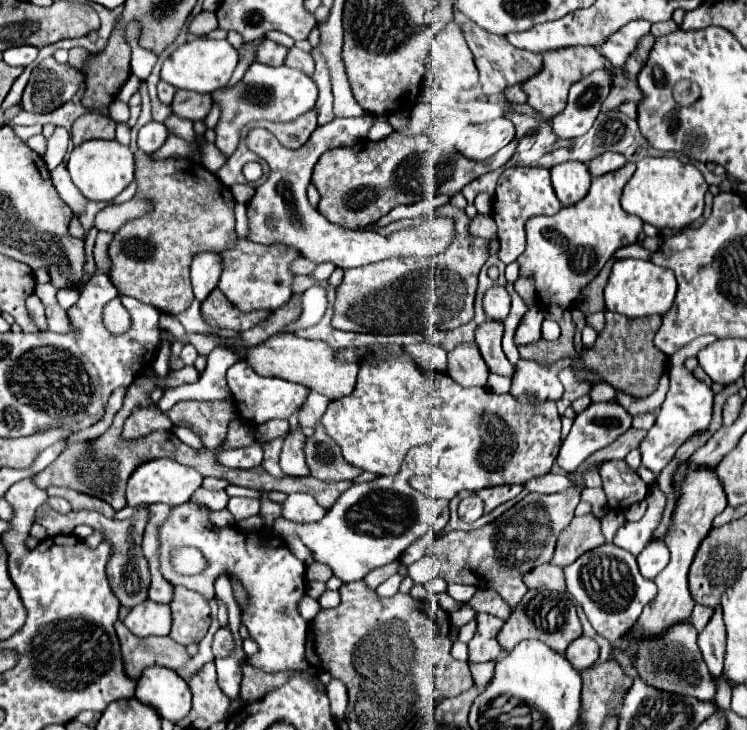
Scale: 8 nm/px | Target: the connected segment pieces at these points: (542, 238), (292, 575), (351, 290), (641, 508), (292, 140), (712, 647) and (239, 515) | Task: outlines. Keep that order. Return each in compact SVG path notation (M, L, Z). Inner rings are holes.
M636 163L596 177L588 195L570 205L562 207L550 217L532 217L526 223L526 251L516 259L520 265L520 277L532 277L536 297L542 307L556 303L558 307L570 309L582 295L582 289L592 283L604 263L624 245L636 243L642 233L643 221L628 215L620 207L620 195L628 179L632 177Z
M184 503L172 509L170 517L160 527L160 565L162 575L172 585L184 585L208 599L214 599L214 579L224 571L236 575L246 587L250 601L248 609L242 611L242 623L248 627L250 637L258 643L258 655L250 657L254 667L262 671L284 671L284 669L308 669L306 661L306 629L308 623L298 615L296 603L306 593L304 563L296 559L286 543L276 535L262 535L258 531L240 531L238 527L216 527L208 521L206 511L198 503ZM178 547L196 547L206 559L206 569L200 575L180 575L172 567L172 551Z
M448 203L438 207L436 215L448 215L456 221L456 239L452 239L448 249L434 257L396 257L344 271L344 279L336 289L332 327L362 327L362 333L390 335L426 333L432 325L434 329L450 331L470 321L474 289L478 273L490 257L490 241L468 235L466 225L470 219L464 209L454 209Z
M640 501L640 503L634 503L632 507L626 509L626 521L638 521L642 515L646 513L646 501Z
M308 111L302 117L298 117L292 123L270 123L270 121L258 121L254 123L254 127L264 127L268 129L284 147L292 147L298 149L302 147L308 137L312 135L312 131L318 127L316 123L316 111Z
M716 607L712 619L704 627L704 631L698 633L698 647L702 651L702 657L710 669L712 675L722 675L722 661L724 661L724 641L726 641L726 629L722 619L722 609Z
M230 497L228 501L228 511L234 515L236 521L252 517L260 511L260 499L250 499L250 497Z

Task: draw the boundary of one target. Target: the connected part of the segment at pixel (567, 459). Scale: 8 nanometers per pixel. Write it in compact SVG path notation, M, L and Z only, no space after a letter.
M618 401L592 403L588 409L584 409L582 413L576 415L570 433L568 433L566 441L560 447L558 465L568 473L576 471L576 467L580 467L580 463L584 463L584 459L588 459L588 455L592 455L598 449L602 449L602 447L610 445L612 441L616 441L630 427L632 427L632 415Z

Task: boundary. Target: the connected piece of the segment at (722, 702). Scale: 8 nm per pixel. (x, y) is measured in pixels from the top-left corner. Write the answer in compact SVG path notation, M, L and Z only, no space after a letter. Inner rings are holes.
M719 680L719 687L717 687L716 689L714 700L717 706L720 706L721 709L724 710L730 709L731 688L724 681Z

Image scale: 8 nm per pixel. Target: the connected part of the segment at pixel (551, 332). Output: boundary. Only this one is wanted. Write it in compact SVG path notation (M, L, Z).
M544 319L541 327L541 337L545 340L556 340L559 338L561 332L559 325L552 320Z

